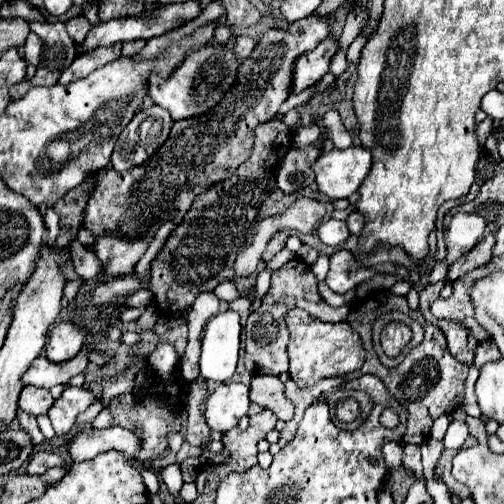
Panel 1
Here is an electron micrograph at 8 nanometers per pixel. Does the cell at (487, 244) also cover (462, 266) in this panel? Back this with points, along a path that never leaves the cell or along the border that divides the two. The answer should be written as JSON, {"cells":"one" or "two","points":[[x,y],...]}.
{"cells":"one","points":[[474,255]]}

